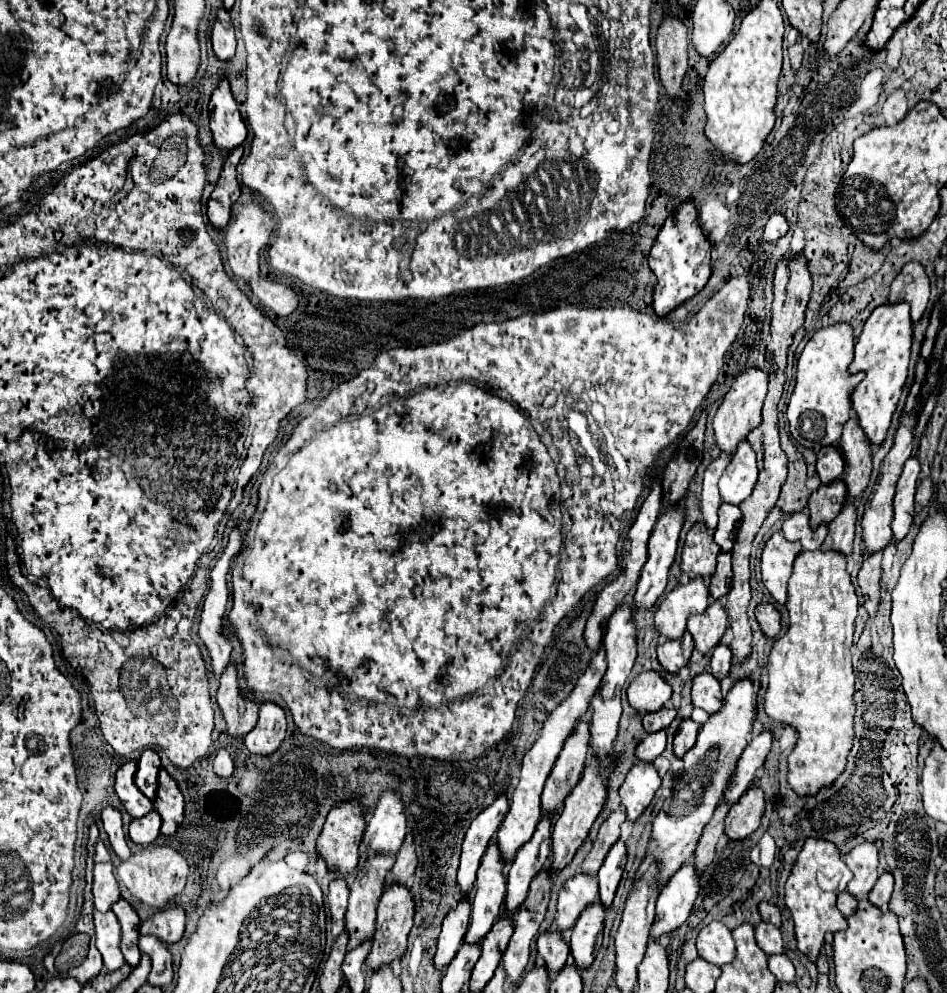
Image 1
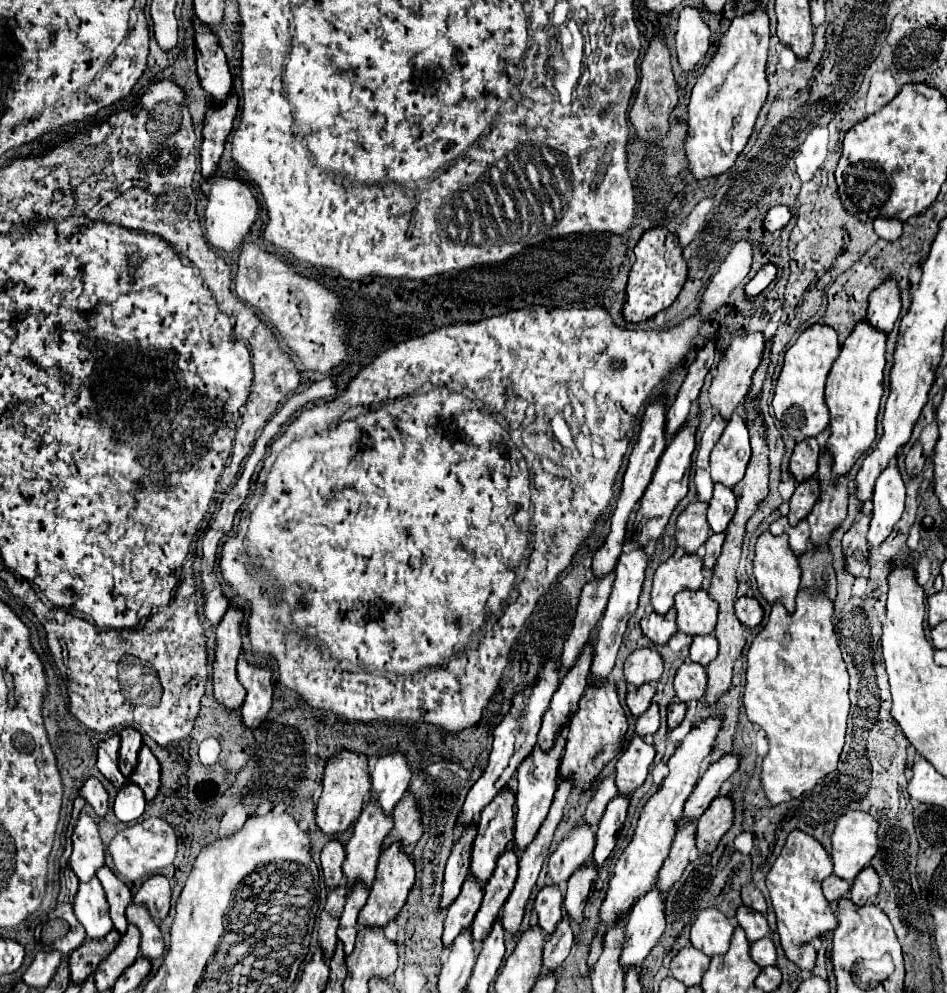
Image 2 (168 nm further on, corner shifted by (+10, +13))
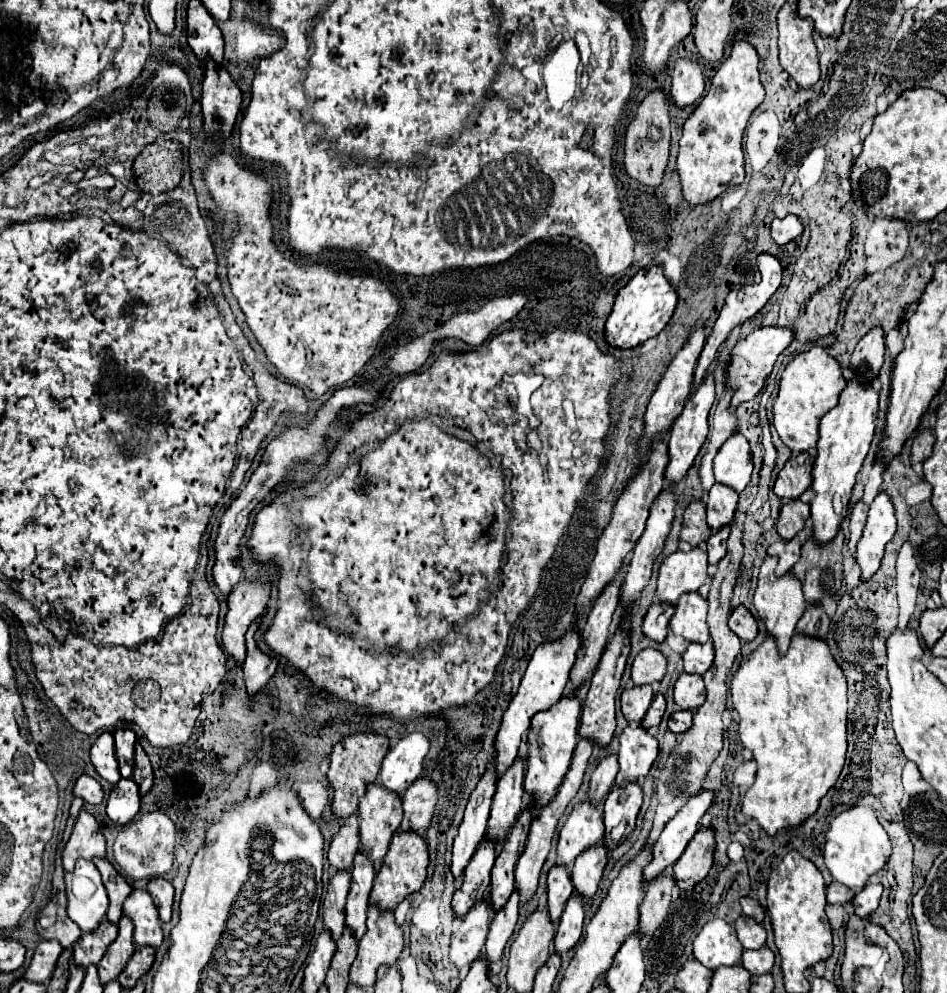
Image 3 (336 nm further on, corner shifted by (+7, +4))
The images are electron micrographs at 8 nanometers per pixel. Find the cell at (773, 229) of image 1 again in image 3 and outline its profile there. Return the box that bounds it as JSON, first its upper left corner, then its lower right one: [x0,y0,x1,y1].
[772,215,802,245]

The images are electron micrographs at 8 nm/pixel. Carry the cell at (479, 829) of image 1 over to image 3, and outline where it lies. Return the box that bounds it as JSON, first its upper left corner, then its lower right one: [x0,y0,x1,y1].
[494,629,580,775]

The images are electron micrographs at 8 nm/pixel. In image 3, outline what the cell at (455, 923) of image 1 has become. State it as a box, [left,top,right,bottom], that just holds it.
[452,763,496,879]

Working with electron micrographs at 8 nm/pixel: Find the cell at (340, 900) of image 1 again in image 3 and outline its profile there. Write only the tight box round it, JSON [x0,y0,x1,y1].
[328,815,358,871]

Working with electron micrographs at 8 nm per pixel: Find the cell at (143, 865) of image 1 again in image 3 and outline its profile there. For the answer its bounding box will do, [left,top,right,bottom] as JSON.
[114,811,176,879]

